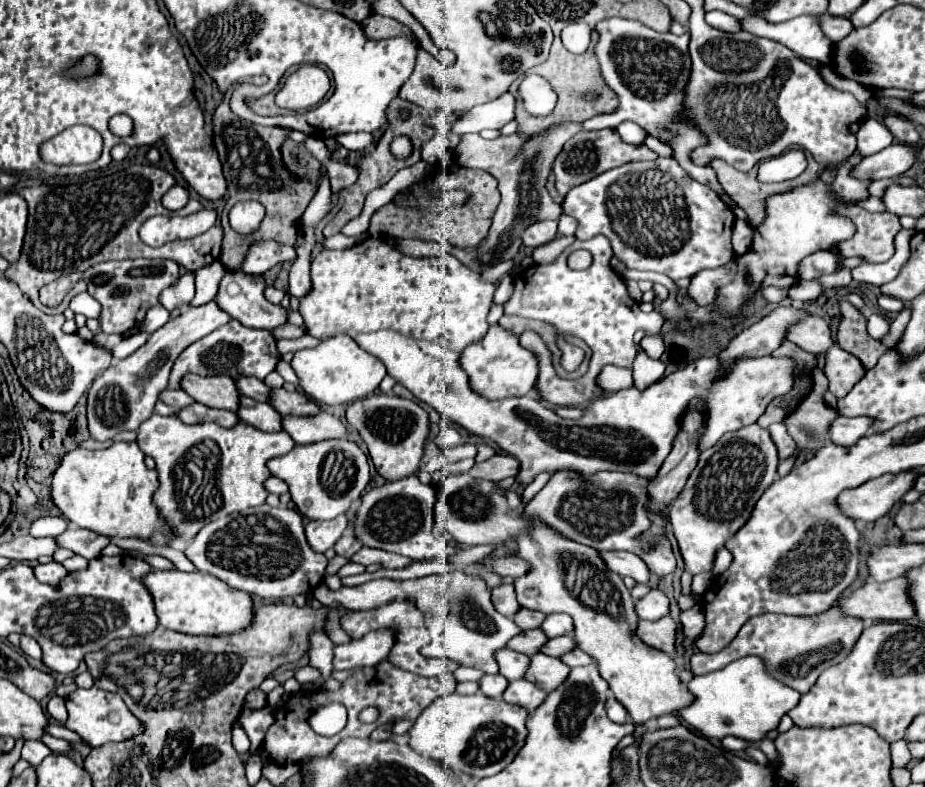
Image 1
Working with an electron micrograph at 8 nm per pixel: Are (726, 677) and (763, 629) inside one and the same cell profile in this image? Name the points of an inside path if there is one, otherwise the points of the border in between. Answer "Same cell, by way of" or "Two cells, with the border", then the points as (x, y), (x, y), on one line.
Two cells, with the border (699, 675), (721, 670), (721, 668), (728, 666), (731, 662), (747, 656), (761, 658), (765, 663), (766, 671)

